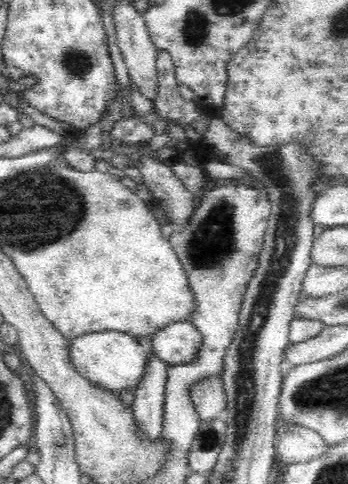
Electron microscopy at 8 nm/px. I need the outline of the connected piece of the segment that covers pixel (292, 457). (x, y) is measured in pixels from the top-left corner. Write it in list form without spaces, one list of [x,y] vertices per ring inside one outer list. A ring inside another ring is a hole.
[[[288,425],[277,431],[275,450],[282,454],[285,466],[310,462],[329,455],[331,447],[326,444],[320,433],[298,425]]]

